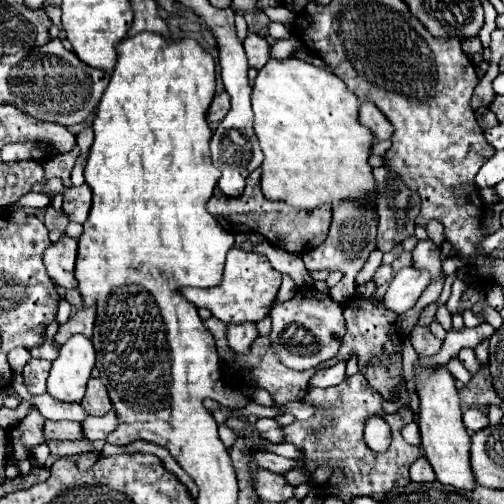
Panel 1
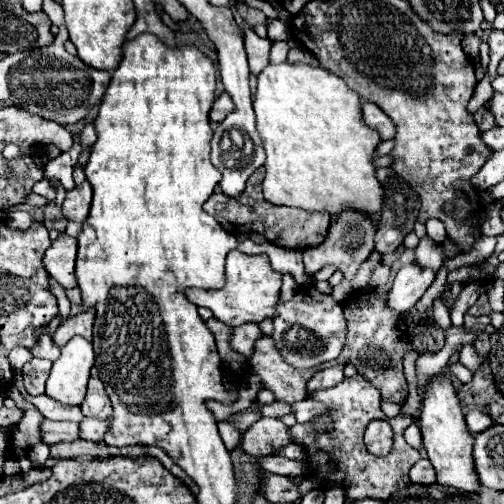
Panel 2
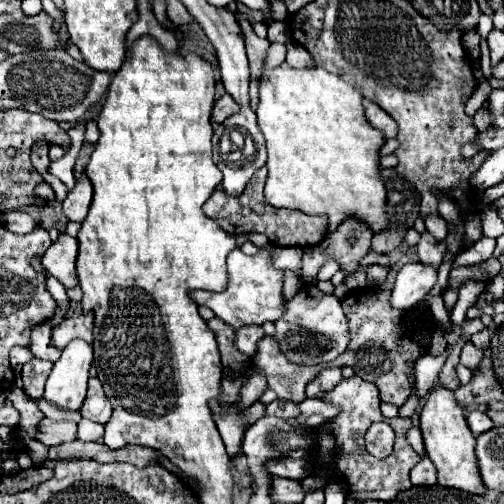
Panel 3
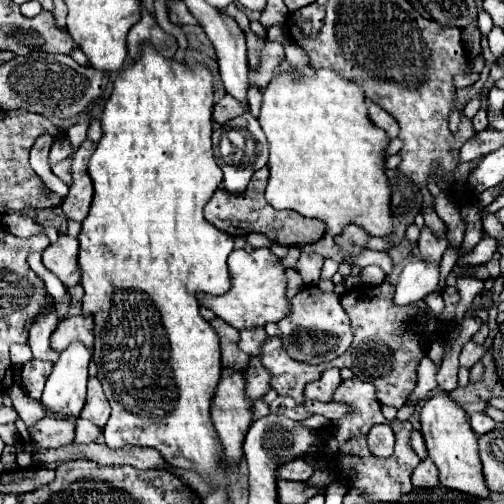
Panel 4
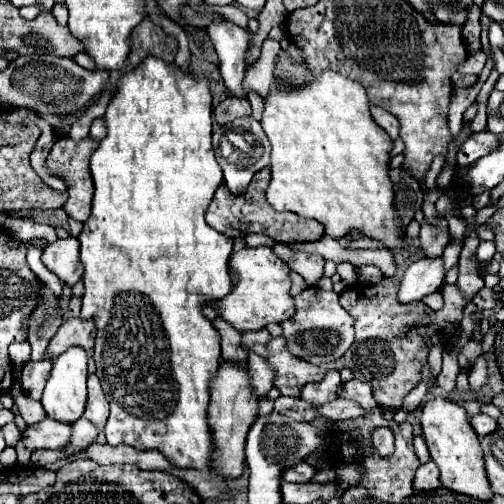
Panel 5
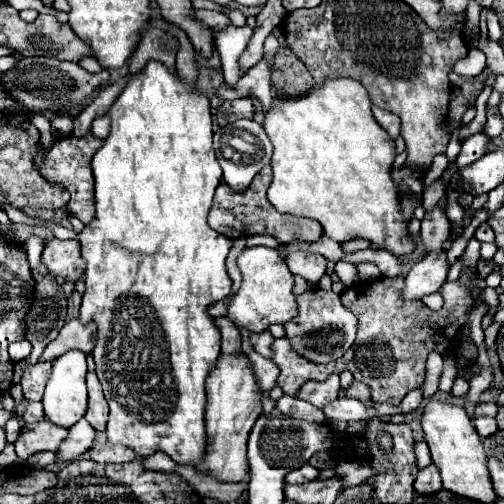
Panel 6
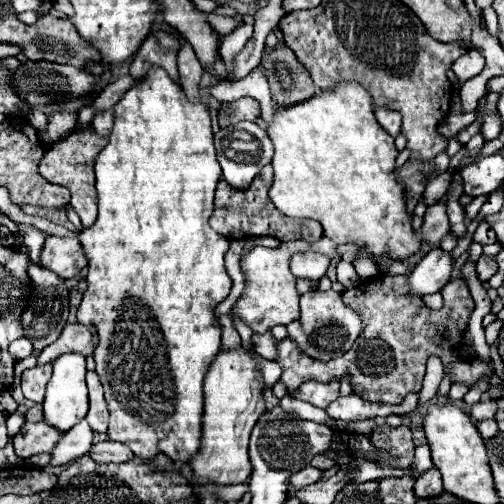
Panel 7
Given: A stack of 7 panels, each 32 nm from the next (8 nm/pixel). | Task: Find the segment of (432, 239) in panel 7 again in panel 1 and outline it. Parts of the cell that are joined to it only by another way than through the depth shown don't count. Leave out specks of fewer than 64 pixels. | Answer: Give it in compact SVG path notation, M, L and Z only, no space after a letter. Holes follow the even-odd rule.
M418 240L416 248L412 250L412 266L416 270L430 272L432 282L440 278L442 266L440 266L440 248L432 240Z

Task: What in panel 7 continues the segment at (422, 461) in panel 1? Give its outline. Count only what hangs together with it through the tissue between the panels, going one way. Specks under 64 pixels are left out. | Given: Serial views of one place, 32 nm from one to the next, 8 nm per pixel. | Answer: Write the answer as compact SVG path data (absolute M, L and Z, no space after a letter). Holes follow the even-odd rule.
M430 468L416 478L416 484L414 484L416 496L438 496L442 490L444 488L442 488L442 478L438 468Z

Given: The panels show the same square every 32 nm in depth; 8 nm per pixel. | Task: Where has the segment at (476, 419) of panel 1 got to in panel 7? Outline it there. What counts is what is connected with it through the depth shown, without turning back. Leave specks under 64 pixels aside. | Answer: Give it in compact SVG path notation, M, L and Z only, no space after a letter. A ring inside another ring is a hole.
M480 420L480 422L476 422L476 428L478 428L478 432L480 432L480 436L484 438L484 440L488 440L488 438L492 438L496 432L498 432L498 424L496 424L496 420Z

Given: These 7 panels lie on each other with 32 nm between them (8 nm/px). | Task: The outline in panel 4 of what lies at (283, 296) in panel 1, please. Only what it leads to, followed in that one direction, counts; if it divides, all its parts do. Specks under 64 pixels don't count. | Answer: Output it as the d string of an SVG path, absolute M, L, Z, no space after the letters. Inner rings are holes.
M286 270L286 278L288 278L288 290L286 290L286 296L292 298L292 296L296 296L296 294L304 288L304 282L300 280L298 272L294 272L294 270Z

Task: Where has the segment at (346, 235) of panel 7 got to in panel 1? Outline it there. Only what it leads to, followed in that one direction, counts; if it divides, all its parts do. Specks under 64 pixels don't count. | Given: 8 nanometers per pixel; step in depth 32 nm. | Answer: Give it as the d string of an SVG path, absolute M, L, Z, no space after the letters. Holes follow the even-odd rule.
M288 56L284 60L276 60L276 58L268 58L268 62L264 64L264 68L260 68L256 80L254 80L254 86L252 86L252 110L254 110L254 132L256 132L256 138L258 138L258 144L264 152L264 162L262 162L262 192L268 200L284 200L286 204L294 206L294 208L318 208L320 204L334 204L336 200L344 200L344 198L376 198L376 184L374 184L374 178L372 178L372 168L368 164L368 156L370 156L370 146L372 146L372 132L362 126L358 122L358 98L346 88L346 84L332 72L324 70L324 68L318 68L306 60L300 60L300 58L294 58L294 56Z

